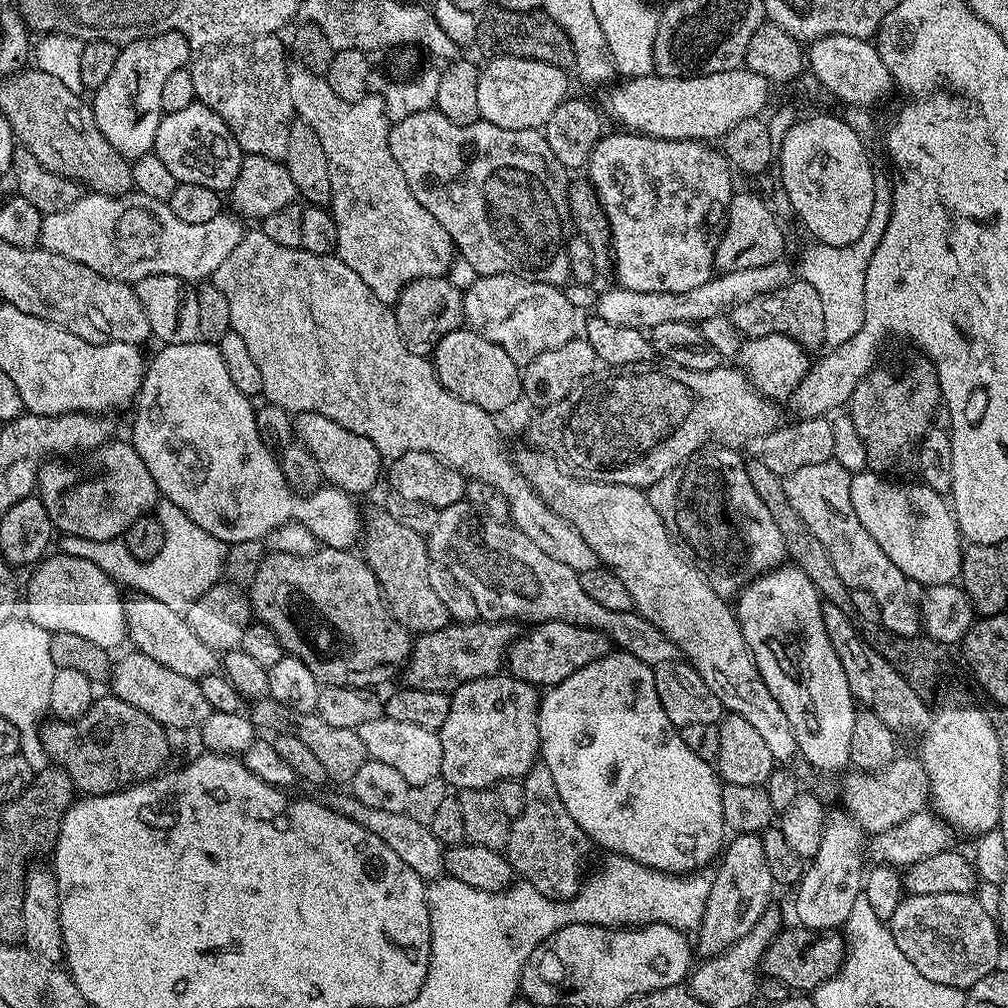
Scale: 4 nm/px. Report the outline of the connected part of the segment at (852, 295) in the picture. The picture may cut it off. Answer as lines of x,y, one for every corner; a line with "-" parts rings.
880,164
873,165
872,173
874,174
874,203
873,209
870,210
870,219
866,224
862,235
849,246
834,247
829,244
822,244
819,241
811,241
803,250
800,256
800,268
798,270
801,277
808,284
814,286
818,293
818,298
822,301
822,316
825,323
824,341
829,347
836,347
842,342
848,342
850,338
858,334
865,322
865,282
866,271
869,261
874,256
875,250
882,242
882,236
885,233
886,226
889,225
889,216
892,213
892,182
887,169
880,167

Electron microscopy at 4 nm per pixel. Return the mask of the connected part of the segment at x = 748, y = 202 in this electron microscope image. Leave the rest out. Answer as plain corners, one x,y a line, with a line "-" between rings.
737,191
728,207
724,233
718,242
715,271
721,273
766,266
784,255
784,232
771,206
756,192

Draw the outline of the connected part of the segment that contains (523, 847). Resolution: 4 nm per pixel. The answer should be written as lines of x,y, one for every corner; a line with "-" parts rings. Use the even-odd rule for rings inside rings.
543,762
537,763
522,778
526,790
526,807
512,820
506,855
512,871
525,884
532,884
551,900
572,900
586,879
584,863
588,860
588,835
574,822
558,795
558,786

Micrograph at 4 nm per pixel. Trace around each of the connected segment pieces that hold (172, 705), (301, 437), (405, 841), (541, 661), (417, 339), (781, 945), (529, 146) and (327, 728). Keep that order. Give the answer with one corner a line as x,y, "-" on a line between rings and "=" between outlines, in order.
132,650
113,665
110,673
111,693
130,703
144,714
150,715
168,730
197,729
213,712
212,707
202,693
199,681
185,678
166,666
159,665
154,658
=
298,412
294,416
294,436
299,444
306,446
310,454
318,461
318,470
322,470
325,481
333,488
340,488
353,498
360,498
376,483
382,480
382,457
378,446
370,442
370,438
362,438
362,434
354,434
354,430
346,430
346,426
338,426
334,418
326,418
326,414
=
351,792
332,794
329,798
326,798
326,803
336,813
350,818
351,821
358,822
358,826
370,830
370,834
382,838
382,842
386,842
386,846
390,846
390,850
394,850
394,854
398,857
401,864
405,864
408,869
414,870
414,874
425,878
436,878
444,872
445,845
440,844
438,838
434,838
434,834
430,831
427,824
417,822
416,819
404,811
389,812
368,806
358,800
=
545,620
537,623
528,633
517,635
508,647
506,668
511,675
522,682
534,684
547,690
556,684
566,682
570,674
578,674
582,666
590,666
590,662
598,662
598,658
607,656
614,645
606,634
598,630
590,630
586,626
574,626
570,622
=
424,276
407,284
396,299
394,311
408,349
419,356
431,357
437,342
465,323
464,294
444,276
=
785,927
774,937
768,949
764,951
762,972
769,981
785,984
789,990
795,990
797,993
808,994
822,982
831,980
843,968
846,940
836,930
814,932
811,928
795,927
=
435,107
410,114
410,118
395,121
388,129
390,154
406,174
414,198
438,218
442,230
450,234
459,259
474,266
477,277
508,272
543,284
564,286
570,280
568,241
573,223
568,206
569,181
564,181
565,169
551,159
550,142
543,131
506,130
481,120
470,126
458,126
437,112
=
270,698
253,700
250,707
252,723
257,729
269,728
272,734
294,734
294,738
302,738
303,744
317,756
318,763
326,769
328,779
333,785
351,785
358,769
370,759
366,746
362,746
362,738
358,738
354,728
330,726
327,722
322,722
322,718
315,712
290,710
290,706
282,706
282,702
274,702

